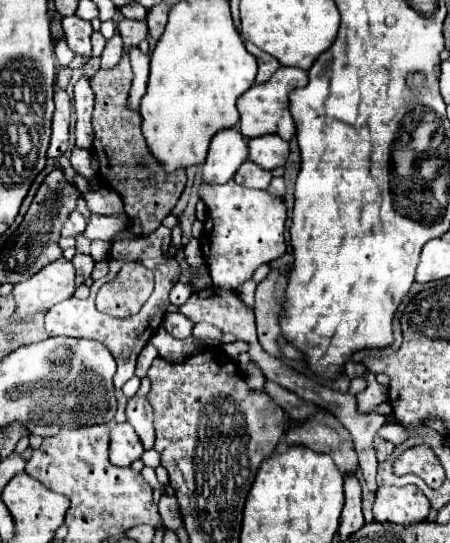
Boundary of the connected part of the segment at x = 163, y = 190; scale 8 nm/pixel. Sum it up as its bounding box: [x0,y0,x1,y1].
[90,59,186,235]

